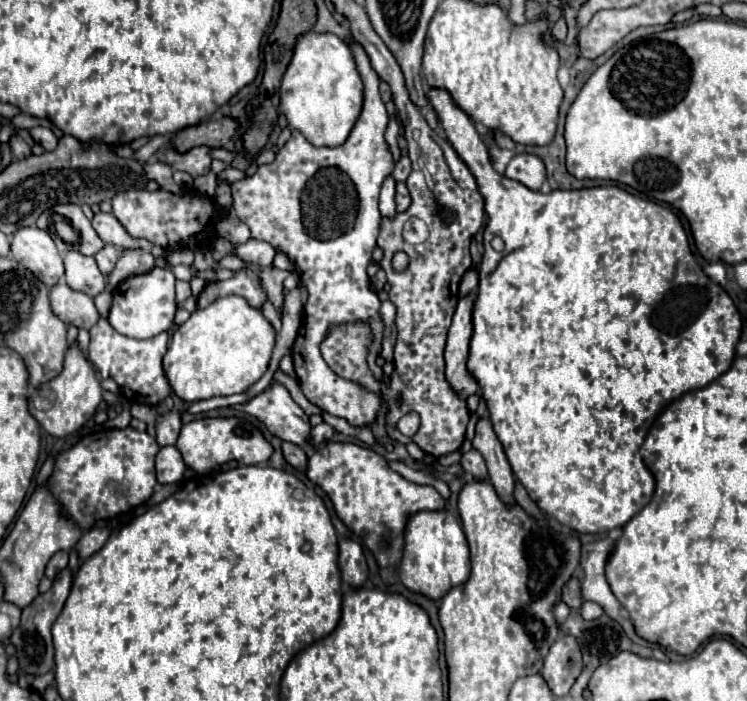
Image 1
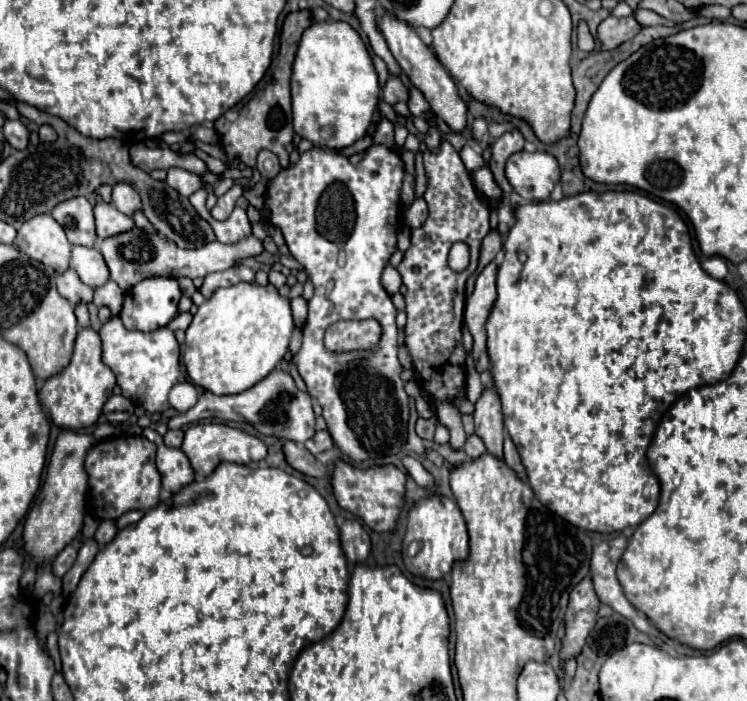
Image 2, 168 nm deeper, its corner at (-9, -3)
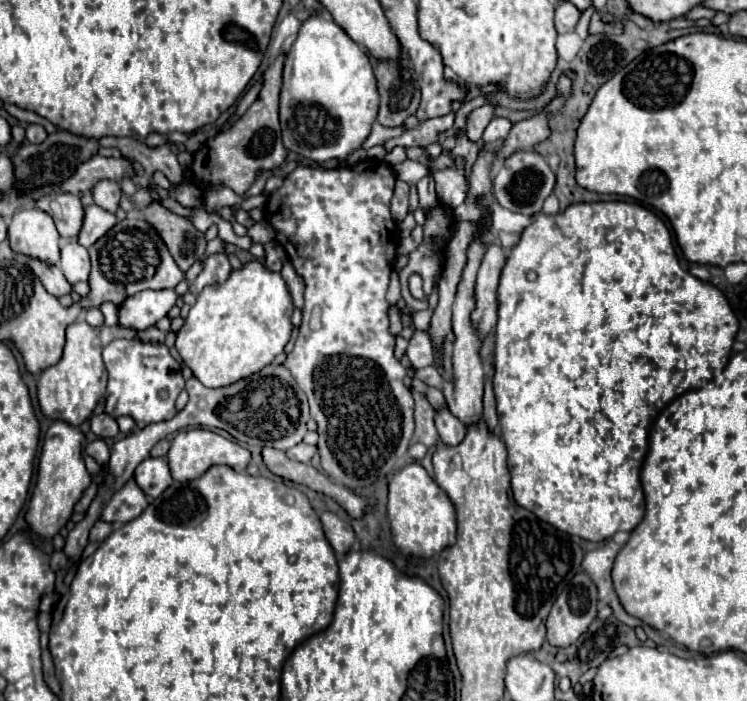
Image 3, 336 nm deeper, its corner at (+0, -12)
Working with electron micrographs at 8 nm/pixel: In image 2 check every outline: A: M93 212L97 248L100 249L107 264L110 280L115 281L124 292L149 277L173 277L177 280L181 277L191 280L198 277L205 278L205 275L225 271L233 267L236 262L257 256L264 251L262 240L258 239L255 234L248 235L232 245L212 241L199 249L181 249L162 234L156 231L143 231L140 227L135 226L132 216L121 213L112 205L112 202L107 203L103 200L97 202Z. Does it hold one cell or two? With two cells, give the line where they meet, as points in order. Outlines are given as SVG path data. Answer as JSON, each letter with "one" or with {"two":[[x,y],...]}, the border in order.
{"A":{"two":[[134,226],[129,230],[106,236],[97,243]]}}

